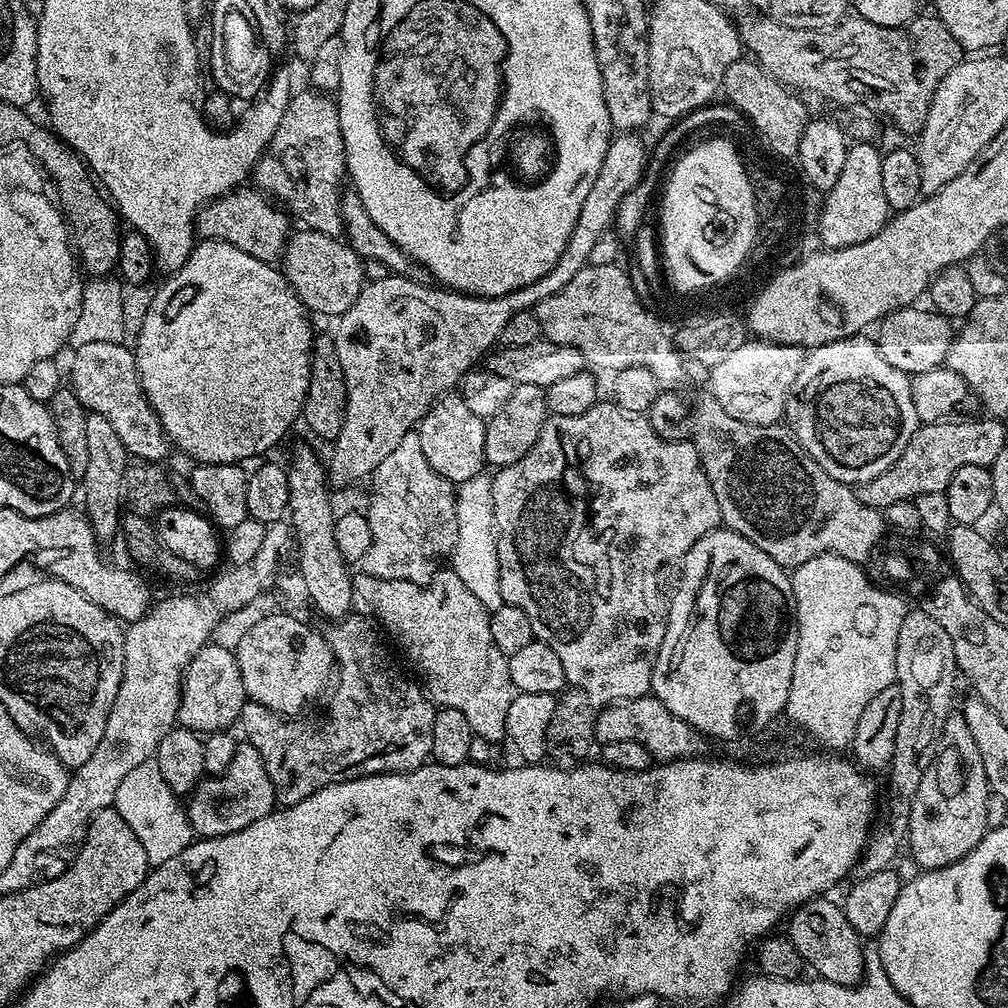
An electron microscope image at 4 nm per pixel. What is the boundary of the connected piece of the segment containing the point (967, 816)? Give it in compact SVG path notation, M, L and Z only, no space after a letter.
M953 710L942 726L932 764L926 774L922 774L922 782L918 782L918 790L910 806L906 848L912 851L917 869L950 866L982 842L990 827L988 796L990 789L978 746L966 726L963 711Z

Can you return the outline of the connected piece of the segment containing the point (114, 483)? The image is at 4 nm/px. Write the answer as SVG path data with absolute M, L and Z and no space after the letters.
M88 412L86 418L86 439L90 462L86 466L86 474L82 477L82 496L84 492L83 511L88 517L88 525L96 535L97 541L105 542L112 535L120 532L122 505L124 494L124 464L130 459L122 446L122 438L114 431L114 426L102 414Z

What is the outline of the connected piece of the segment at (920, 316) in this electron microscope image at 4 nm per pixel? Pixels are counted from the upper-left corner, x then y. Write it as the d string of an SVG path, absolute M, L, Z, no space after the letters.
M909 306L894 310L879 321L880 333L875 333L874 336L882 358L886 358L890 366L909 374L941 367L947 361L948 351L954 339L953 321L949 317L941 316L939 312L927 307L920 307Z

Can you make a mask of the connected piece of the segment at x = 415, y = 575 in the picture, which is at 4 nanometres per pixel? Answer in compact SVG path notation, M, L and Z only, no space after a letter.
M419 431L407 432L394 446L390 458L385 458L370 477L372 497L368 500L366 515L370 522L372 545L358 565L359 571L383 580L401 580L411 584L426 585L441 571L440 564L451 557L458 542L458 514L456 513L456 490L449 480L442 478L426 462L426 453L422 450Z

